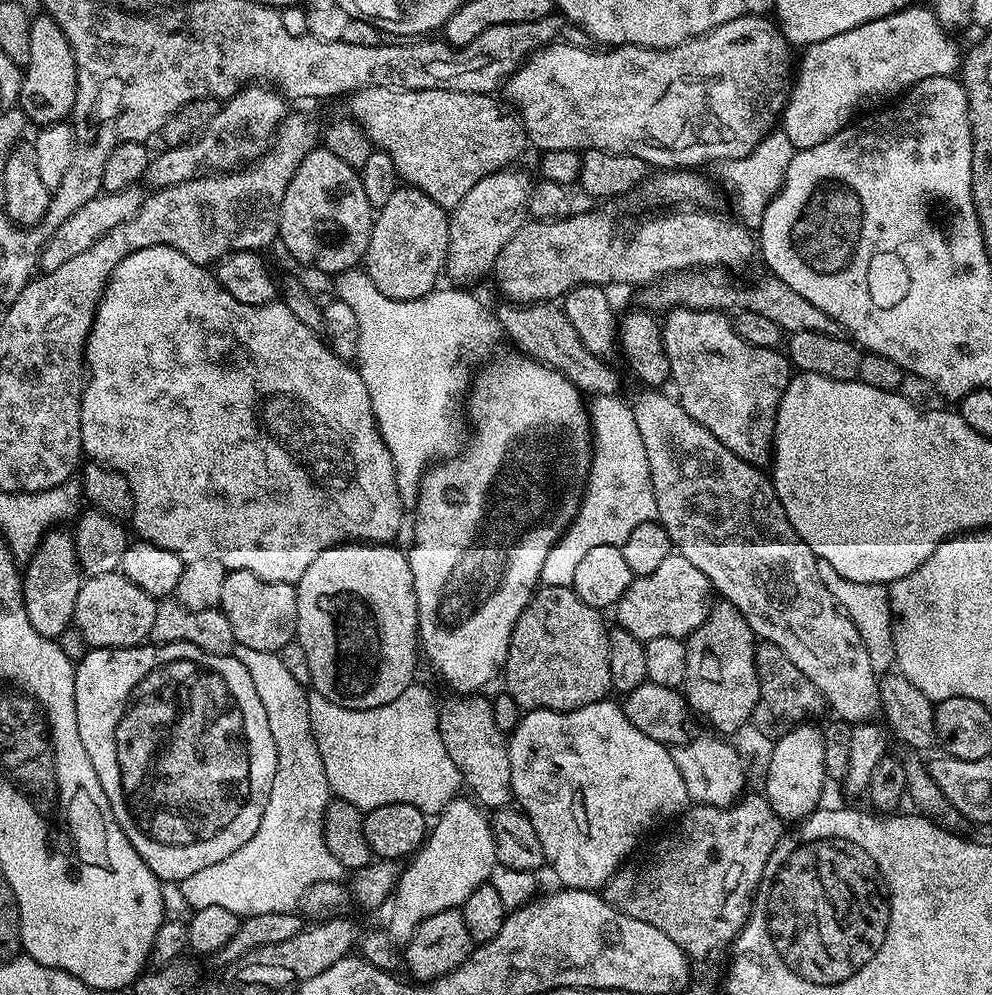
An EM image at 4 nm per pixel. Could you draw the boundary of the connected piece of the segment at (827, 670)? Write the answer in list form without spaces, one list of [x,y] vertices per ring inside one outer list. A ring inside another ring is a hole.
[[[645,387],[640,391],[644,392],[638,393],[634,398],[631,397],[632,413],[634,414],[634,422],[638,422],[638,432],[642,434],[642,442],[646,442],[646,458],[650,462],[650,474],[654,486],[656,520],[672,540],[673,549],[682,558],[686,558],[686,562],[698,566],[698,570],[702,570],[702,574],[706,574],[706,578],[711,582],[713,589],[719,595],[721,592],[724,595],[721,597],[727,603],[733,604],[744,615],[750,630],[755,632],[761,641],[778,646],[778,650],[782,650],[782,654],[786,654],[786,658],[790,658],[790,662],[794,662],[794,666],[798,666],[798,670],[802,670],[802,674],[806,674],[806,678],[810,678],[812,685],[823,694],[825,705],[829,709],[833,708],[836,711],[833,713],[839,719],[851,725],[875,721],[881,711],[880,680],[874,666],[870,666],[870,654],[866,654],[866,646],[862,643],[862,634],[854,626],[854,622],[849,616],[840,609],[840,605],[836,603],[830,590],[826,590],[826,582],[822,582],[822,578],[818,574],[816,555],[812,553],[810,546],[806,546],[806,542],[802,542],[802,538],[798,538],[794,526],[790,526],[790,522],[786,518],[786,510],[782,506],[782,502],[778,502],[778,494],[774,490],[769,473],[763,467],[738,458],[738,454],[734,454],[734,450],[726,450],[726,446],[722,446],[722,442],[718,442],[718,438],[714,438],[714,434],[710,434],[710,430],[706,430],[706,426],[694,422],[694,418],[690,418],[690,414],[686,414],[686,410],[680,405],[679,399],[672,397],[671,400],[664,393],[664,390]]]

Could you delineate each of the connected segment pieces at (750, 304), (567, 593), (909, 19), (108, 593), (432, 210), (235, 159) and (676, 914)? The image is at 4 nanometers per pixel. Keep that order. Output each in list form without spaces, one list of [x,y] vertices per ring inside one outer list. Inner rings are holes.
[[[689,270],[686,272],[672,272],[669,276],[664,276],[652,284],[643,285],[639,289],[640,300],[645,309],[653,314],[667,314],[673,308],[711,308],[713,310],[729,310],[736,307],[736,310],[745,312],[757,312],[770,322],[774,322],[785,333],[791,334],[802,330],[814,330],[818,334],[830,334],[831,336],[841,335],[842,329],[830,314],[823,310],[818,310],[798,290],[790,290],[786,282],[779,280],[777,276],[765,275],[765,280],[760,280],[757,284],[748,284],[745,288],[739,288],[736,284],[731,284],[728,280],[723,280],[723,275],[713,274],[708,270]]]
[[[537,587],[532,600],[522,610],[512,631],[506,662],[502,669],[503,687],[518,702],[521,710],[545,708],[551,712],[573,712],[582,706],[605,699],[613,691],[610,682],[610,650],[608,649],[609,625],[604,624],[601,609],[592,608],[572,587]]]
[[[913,6],[891,12],[886,18],[854,26],[854,30],[846,30],[846,34],[834,34],[834,38],[807,45],[803,49],[804,57],[801,60],[799,57],[792,91],[788,93],[788,104],[782,113],[782,131],[796,150],[818,146],[818,142],[826,142],[826,138],[847,128],[861,114],[899,97],[918,82],[953,75],[961,67],[962,52],[948,36],[951,36],[949,29],[940,25],[931,7]]]
[[[118,570],[110,574],[89,576],[78,590],[78,602],[74,602],[72,623],[86,638],[89,649],[134,648],[143,645],[151,637],[158,601],[146,590],[138,590],[130,578]]]
[[[411,186],[397,187],[395,194],[390,197],[390,202],[386,202],[386,206],[382,206],[375,213],[370,246],[362,264],[374,286],[379,292],[386,294],[386,298],[413,300],[422,298],[437,287],[436,279],[439,278],[440,272],[442,276],[448,259],[448,217],[449,213],[442,206],[438,206],[434,198]]]
[[[249,86],[235,92],[230,99],[223,101],[214,122],[210,122],[208,129],[198,139],[177,148],[165,147],[164,152],[157,156],[155,153],[144,171],[143,183],[149,184],[149,189],[159,190],[178,186],[209,170],[216,174],[235,172],[259,160],[271,148],[285,116],[289,115],[290,108],[287,106],[285,97],[268,86]]]
[[[760,794],[745,795],[726,808],[696,804],[679,817],[678,823],[680,825],[669,836],[657,842],[657,849],[649,850],[648,856],[641,860],[632,858],[621,864],[604,883],[602,895],[614,910],[638,918],[638,922],[650,922],[662,930],[666,938],[673,940],[688,955],[689,961],[716,960],[731,949],[732,941],[743,930],[766,862],[785,835],[786,824]]]

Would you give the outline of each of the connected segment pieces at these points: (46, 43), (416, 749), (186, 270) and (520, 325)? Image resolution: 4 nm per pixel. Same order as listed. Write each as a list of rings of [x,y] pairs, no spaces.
[[[46,14],[37,15],[30,26],[30,62],[23,69],[24,81],[20,87],[18,106],[24,111],[29,121],[36,126],[47,126],[67,121],[72,115],[72,107],[76,101],[76,63],[74,50],[70,50],[70,42],[66,34]]]
[[[413,682],[409,688],[402,690],[402,694],[398,694],[398,698],[394,698],[394,702],[386,702],[386,706],[374,706],[370,710],[338,706],[334,702],[330,702],[330,698],[326,698],[321,692],[315,690],[309,691],[308,701],[310,702],[310,730],[314,734],[314,742],[318,742],[318,754],[322,754],[322,766],[326,766],[326,778],[335,799],[350,802],[350,806],[361,810],[377,808],[378,806],[390,806],[390,802],[406,802],[410,806],[418,806],[418,810],[422,810],[425,814],[438,814],[450,801],[461,795],[460,771],[458,766],[454,766],[450,754],[446,754],[446,746],[442,746],[438,708],[432,705],[431,694],[420,685],[420,682]]]
[[[150,246],[122,258],[122,262],[112,272],[108,285],[104,287],[104,296],[96,307],[96,317],[92,323],[92,329],[88,335],[88,341],[84,347],[84,362],[86,365],[86,383],[84,391],[80,394],[80,425],[82,426],[82,442],[80,443],[83,455],[89,461],[97,464],[105,464],[115,472],[120,472],[130,482],[130,490],[134,494],[134,510],[130,517],[131,527],[136,527],[135,535],[146,542],[154,542],[154,546],[162,546],[162,550],[172,550],[185,560],[213,560],[223,566],[228,572],[234,570],[246,570],[266,582],[282,582],[283,584],[297,584],[306,574],[306,566],[322,554],[322,550],[333,548],[336,544],[349,542],[367,542],[370,544],[387,544],[395,541],[395,536],[400,532],[400,523],[404,520],[404,508],[396,481],[396,467],[392,461],[390,450],[386,450],[386,442],[382,442],[380,431],[374,418],[374,410],[370,406],[370,394],[366,394],[366,382],[362,382],[360,369],[349,361],[338,358],[328,347],[327,343],[317,333],[312,332],[282,302],[271,304],[243,304],[234,298],[234,294],[227,292],[216,281],[215,275],[205,265],[195,264],[186,254],[174,250],[170,246]]]
[[[500,302],[494,308],[494,315],[500,321],[503,335],[513,340],[515,347],[530,359],[545,364],[562,373],[581,393],[590,396],[617,396],[621,393],[620,378],[608,362],[590,354],[563,309],[552,302],[538,304],[514,304]]]

